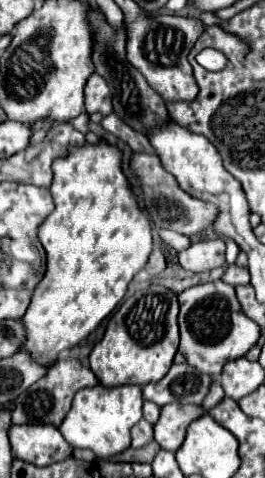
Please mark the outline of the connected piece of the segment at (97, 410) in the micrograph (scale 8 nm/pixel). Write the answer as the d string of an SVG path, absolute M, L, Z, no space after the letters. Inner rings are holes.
M102 384L90 386L90 388L82 388L72 402L70 412L66 414L64 422L60 424L60 432L66 438L68 444L72 444L74 448L88 448L92 450L98 458L110 458L114 454L124 452L130 446L130 430L132 426L142 418L142 388L140 386L114 386L114 388L106 388Z

